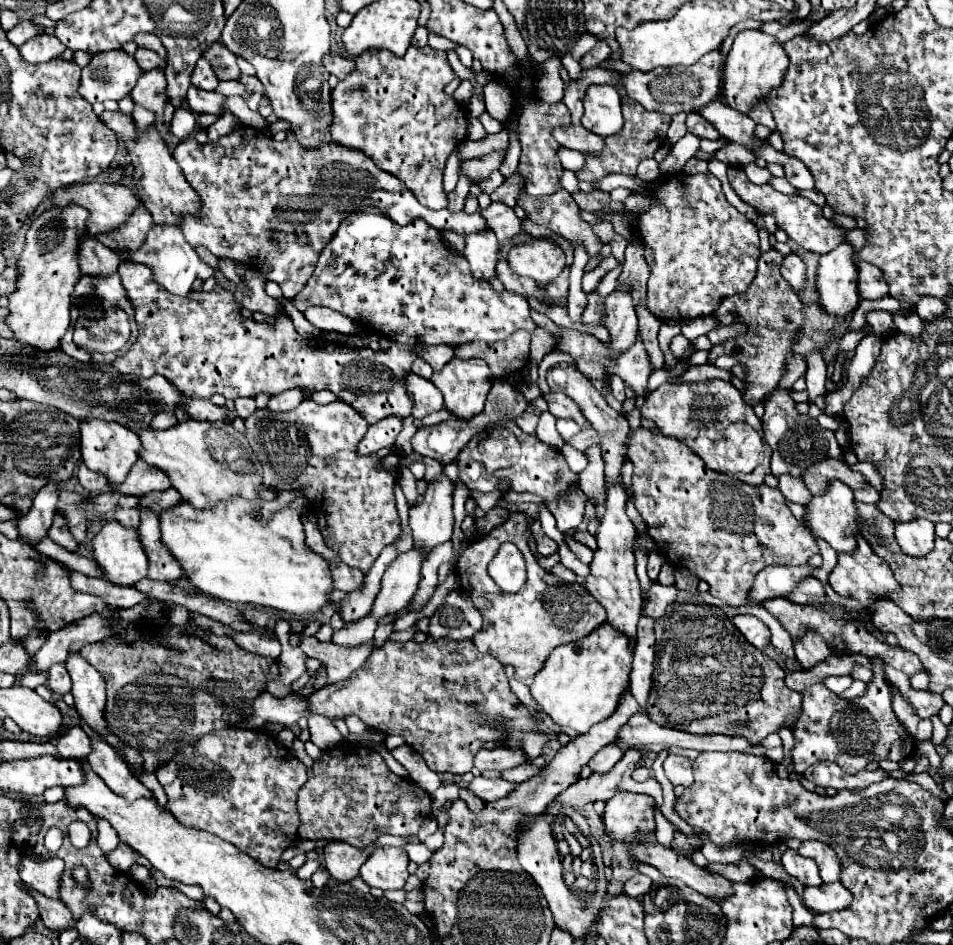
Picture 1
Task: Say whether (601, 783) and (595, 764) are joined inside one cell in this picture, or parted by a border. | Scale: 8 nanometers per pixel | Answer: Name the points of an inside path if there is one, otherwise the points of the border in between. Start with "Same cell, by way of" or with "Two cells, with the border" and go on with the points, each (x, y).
Two cells, with the border (594, 773), (607, 773), (611, 770), (623, 757), (624, 749)

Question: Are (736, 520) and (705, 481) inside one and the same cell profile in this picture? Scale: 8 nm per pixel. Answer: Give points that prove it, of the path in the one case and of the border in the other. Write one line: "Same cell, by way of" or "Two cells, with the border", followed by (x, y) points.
Same cell, by way of (721, 501)

